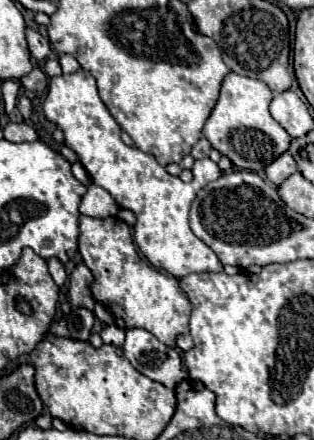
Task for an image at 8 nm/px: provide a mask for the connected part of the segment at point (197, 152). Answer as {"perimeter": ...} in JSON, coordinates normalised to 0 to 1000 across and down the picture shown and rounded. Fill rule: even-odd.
{"perimeter":[[[653,311],[634,316],[634,320],[615,330],[615,343],[608,343],[615,361],[653,361],[666,348],[672,348],[672,330],[666,330],[666,320],[659,320]]]}

